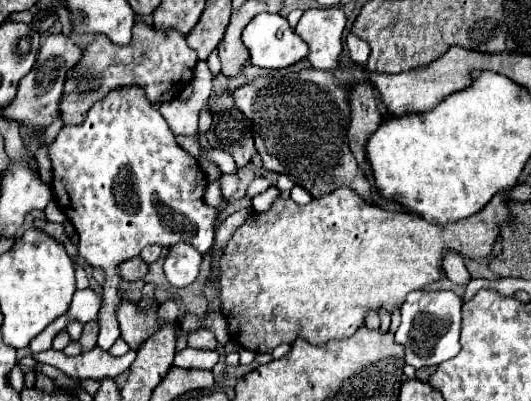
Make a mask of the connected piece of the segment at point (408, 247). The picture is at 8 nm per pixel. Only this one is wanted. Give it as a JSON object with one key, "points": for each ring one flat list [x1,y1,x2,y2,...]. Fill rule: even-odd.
{"points":[[349,188,313,198,305,206,279,198,267,212,249,214,245,224,235,230,221,256,221,288,215,290,209,278,203,292,209,302,213,298,221,302,221,312,229,320,229,332,237,338,239,346,273,352,275,346,295,342,299,336,311,344,325,344,335,338,347,338,361,328,367,310,379,312,385,308,391,314,395,308,401,308,409,292,441,280,445,274,443,256,447,250,473,260,489,258,499,238,499,228,509,220,513,220,513,214,505,192,499,192,481,212,447,226,431,224,411,212,389,212,367,204]]}

